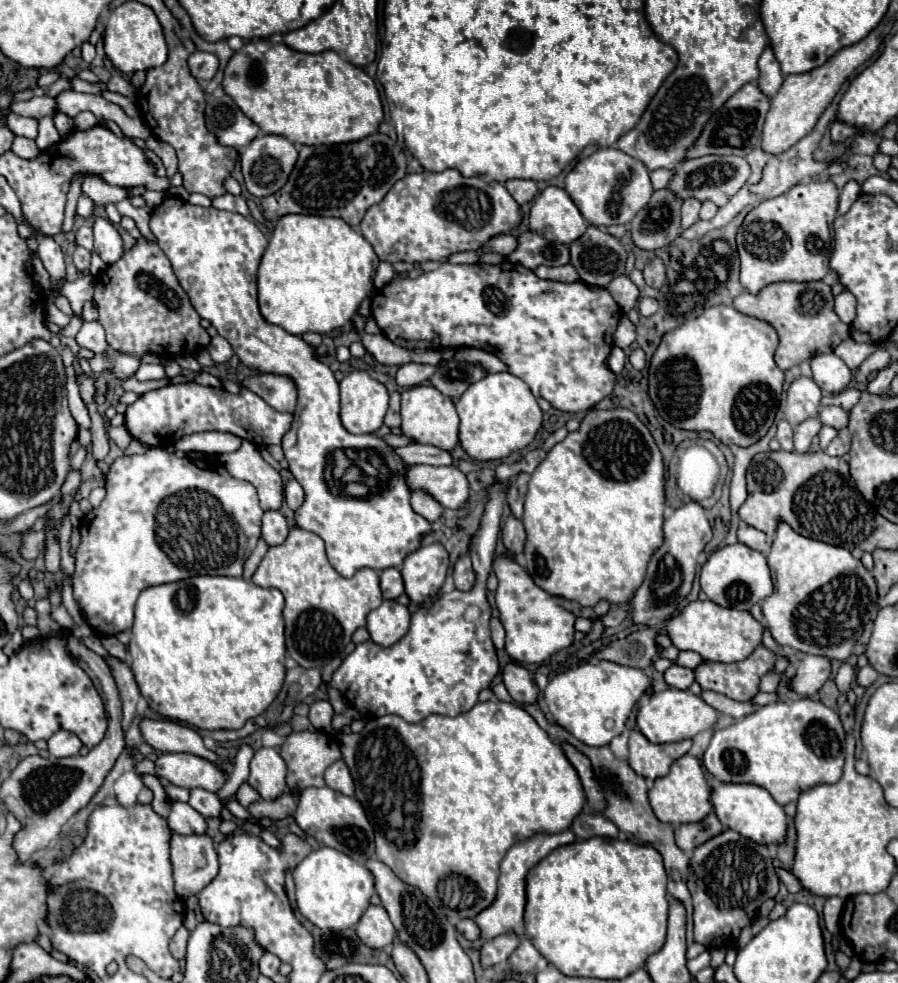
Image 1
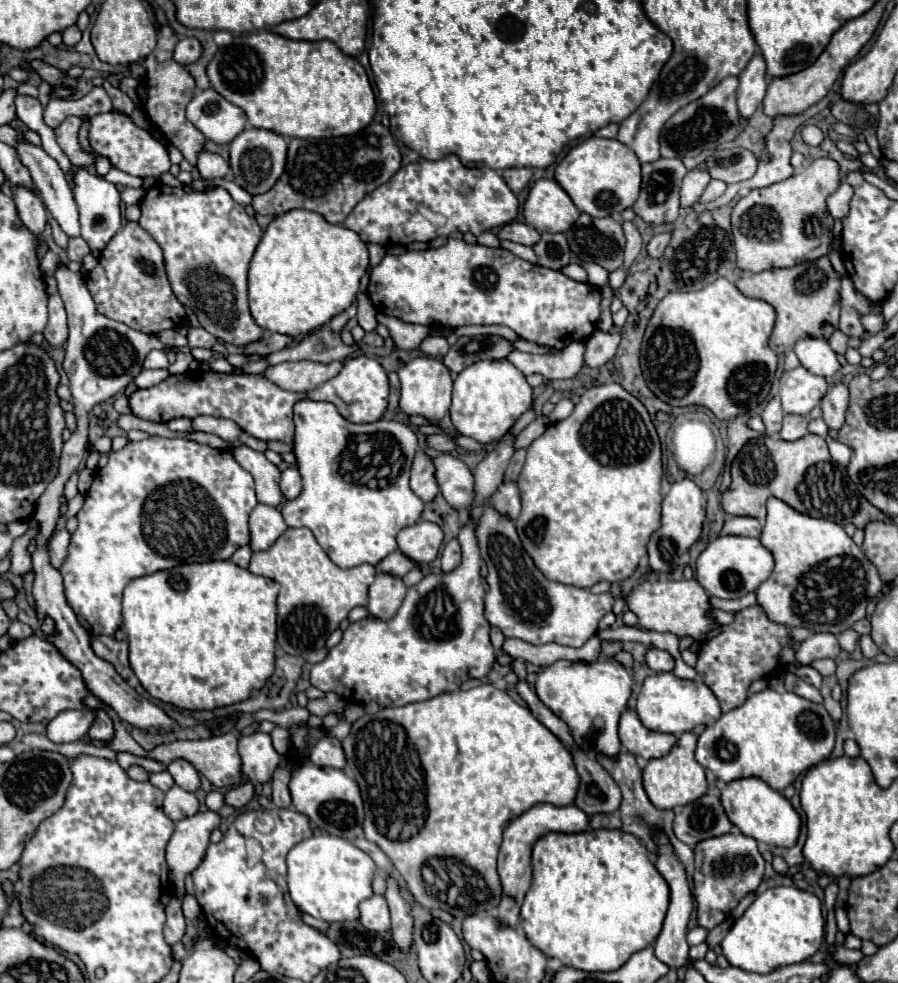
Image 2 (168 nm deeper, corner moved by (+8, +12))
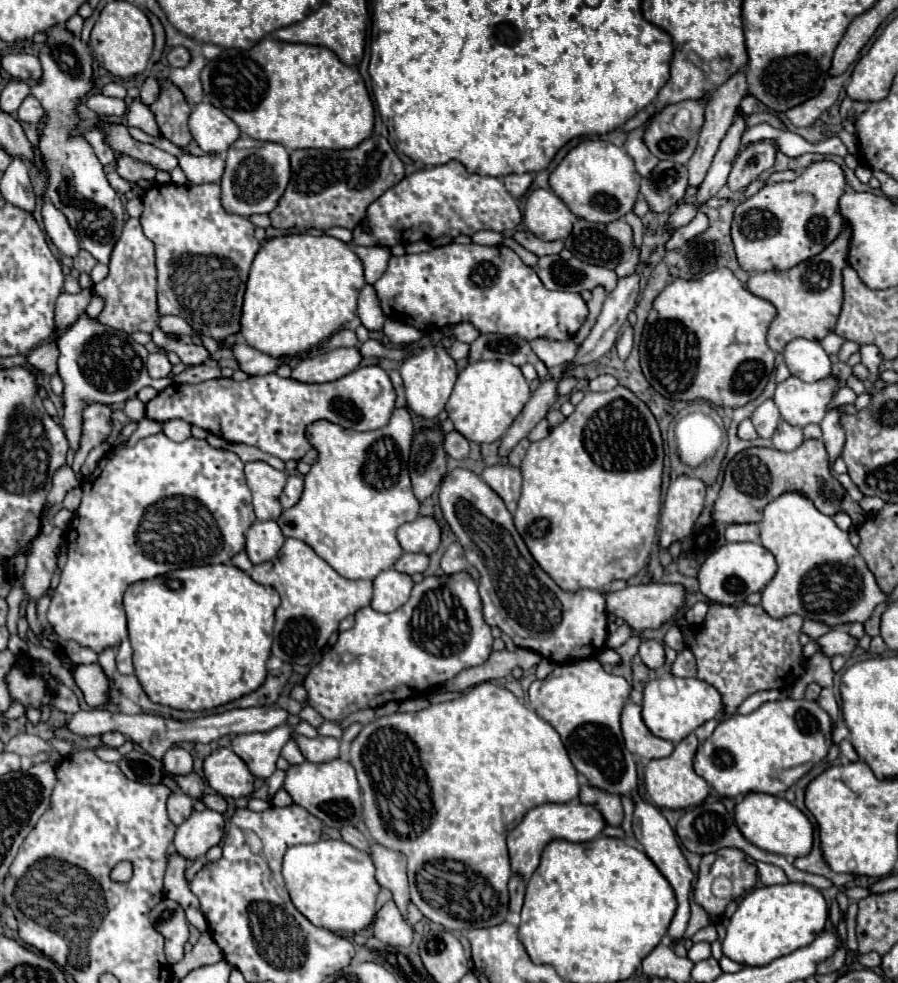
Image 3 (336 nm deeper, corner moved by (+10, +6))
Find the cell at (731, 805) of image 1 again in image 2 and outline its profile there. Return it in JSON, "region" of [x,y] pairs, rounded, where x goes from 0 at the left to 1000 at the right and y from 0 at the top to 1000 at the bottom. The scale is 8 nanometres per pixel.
{"region":[[[826,791],[811,796],[808,802],[804,802],[804,818],[811,826],[811,832],[815,838],[831,850],[853,857],[857,861],[884,861],[889,857],[891,848],[891,828],[884,824],[884,820],[873,812],[873,808],[860,804],[851,793],[846,791]]]}

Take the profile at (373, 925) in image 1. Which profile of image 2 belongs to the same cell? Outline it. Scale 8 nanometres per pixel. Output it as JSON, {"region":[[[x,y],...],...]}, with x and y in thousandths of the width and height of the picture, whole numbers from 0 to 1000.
{"region":[[[416,909],[414,914],[401,918],[401,938],[414,948],[434,946],[434,928],[428,911]]]}

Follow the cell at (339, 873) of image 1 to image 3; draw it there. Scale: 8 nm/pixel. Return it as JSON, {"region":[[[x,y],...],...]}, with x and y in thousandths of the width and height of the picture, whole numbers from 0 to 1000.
{"region":[[[356,855],[321,863],[316,869],[314,891],[327,922],[350,942],[403,948],[416,934],[419,911],[423,905],[416,893],[416,877],[412,869],[396,865],[381,855]]]}

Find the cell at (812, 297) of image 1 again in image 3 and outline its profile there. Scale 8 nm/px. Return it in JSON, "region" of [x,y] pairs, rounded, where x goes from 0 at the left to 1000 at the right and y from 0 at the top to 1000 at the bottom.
{"region":[[[947,232],[938,234],[935,240],[913,258],[880,275],[846,277],[833,283],[831,293],[844,303],[860,307],[866,315],[855,336],[855,352],[864,360],[869,360],[873,352],[884,344],[898,344],[911,348],[929,336],[938,313],[938,273],[942,271],[944,246],[947,246]]]}

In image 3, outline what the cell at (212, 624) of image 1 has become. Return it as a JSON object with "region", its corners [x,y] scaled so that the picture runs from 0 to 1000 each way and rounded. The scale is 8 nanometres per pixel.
{"region":[[[258,574],[200,578],[183,586],[145,594],[138,602],[138,621],[149,661],[151,690],[163,702],[163,708],[174,716],[196,722],[225,724],[287,702],[298,686],[296,673],[301,669],[305,625],[310,616],[312,606],[305,598],[283,592]]]}

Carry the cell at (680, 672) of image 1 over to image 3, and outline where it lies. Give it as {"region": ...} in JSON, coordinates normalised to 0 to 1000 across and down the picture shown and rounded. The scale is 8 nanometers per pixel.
{"region":[[[728,651],[715,653],[710,659],[710,665],[713,665],[717,678],[722,678],[724,682],[735,684],[742,680],[742,663],[735,653],[728,653]]]}

